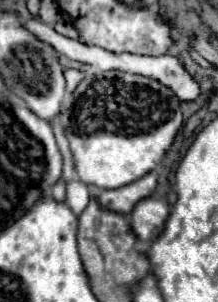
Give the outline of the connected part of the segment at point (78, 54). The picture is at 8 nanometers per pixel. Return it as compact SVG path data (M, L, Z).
M27 21L25 27L33 33L33 35L39 35L39 39L51 43L59 53L67 55L69 59L75 59L75 61L83 61L83 63L89 63L89 65L95 65L103 71L109 71L109 69L117 69L117 71L127 71L127 73L135 73L135 75L143 75L147 79L153 79L153 81L159 81L163 83L165 87L169 87L179 99L183 101L191 101L191 99L197 99L197 95L201 93L201 87L199 87L199 81L195 81L185 67L179 65L179 61L171 55L159 55L159 57L147 57L147 55L133 55L133 53L111 53L107 49L101 49L101 47L95 47L95 45L87 45L79 39L69 39L61 33L57 33L51 25L45 25L43 21Z

